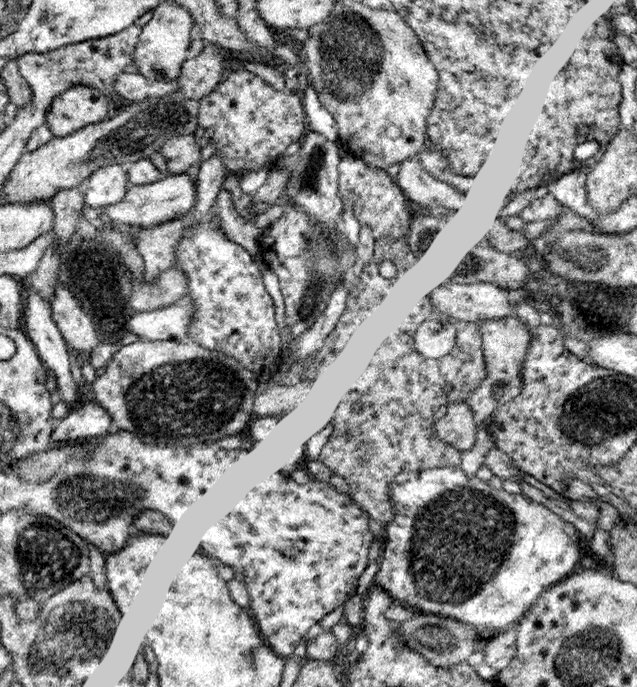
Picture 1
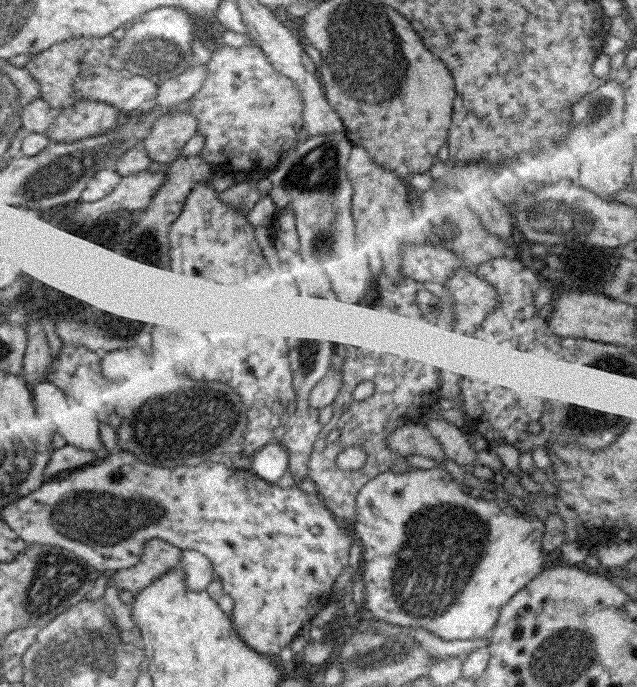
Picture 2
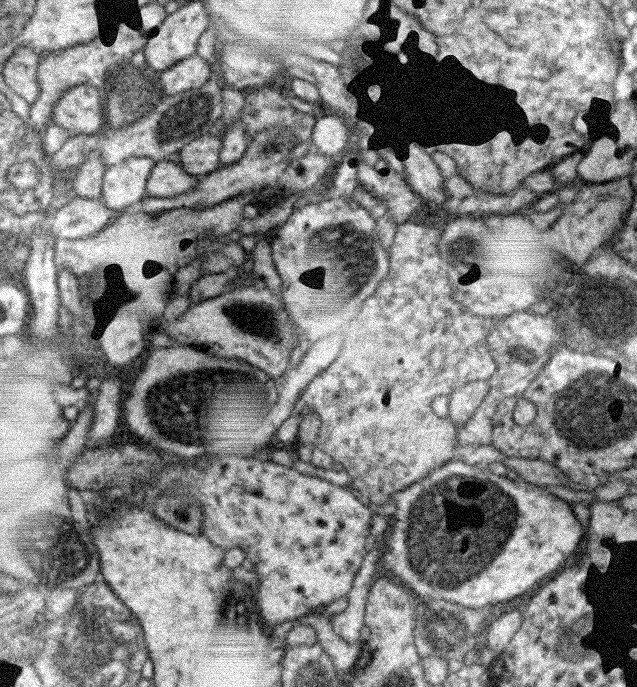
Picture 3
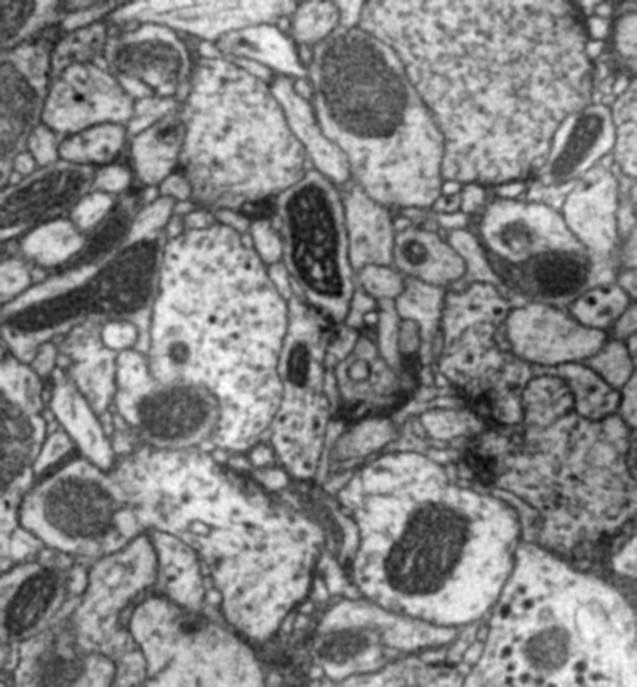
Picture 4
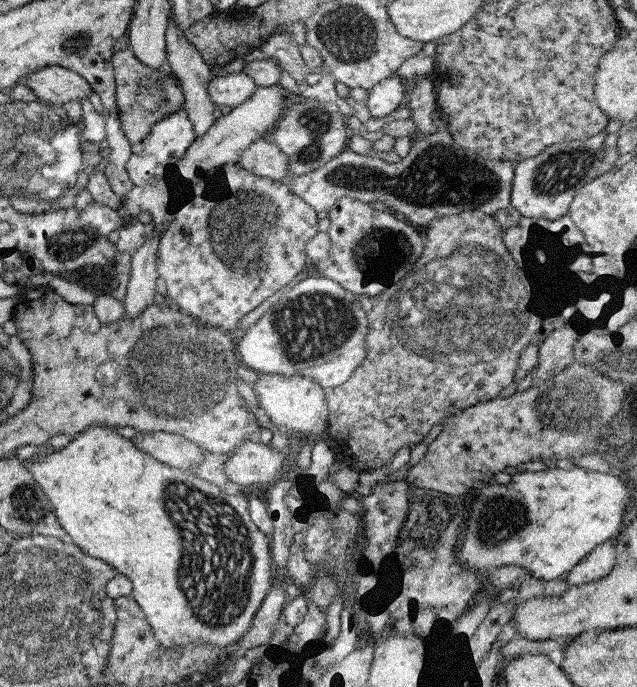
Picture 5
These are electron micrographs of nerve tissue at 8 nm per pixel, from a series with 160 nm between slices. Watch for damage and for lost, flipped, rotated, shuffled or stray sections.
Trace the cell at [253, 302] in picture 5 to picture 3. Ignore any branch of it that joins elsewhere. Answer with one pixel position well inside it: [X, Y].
[168, 179]

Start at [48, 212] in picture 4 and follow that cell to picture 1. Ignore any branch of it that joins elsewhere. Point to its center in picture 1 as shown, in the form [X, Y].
[136, 131]

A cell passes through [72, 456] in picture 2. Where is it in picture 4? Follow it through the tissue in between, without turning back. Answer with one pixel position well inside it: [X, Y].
[58, 446]

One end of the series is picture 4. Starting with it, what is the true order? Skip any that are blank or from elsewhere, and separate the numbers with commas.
4, 2, 1, 3, 5

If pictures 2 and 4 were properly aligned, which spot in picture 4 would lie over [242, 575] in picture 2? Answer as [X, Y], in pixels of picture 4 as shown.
[238, 567]

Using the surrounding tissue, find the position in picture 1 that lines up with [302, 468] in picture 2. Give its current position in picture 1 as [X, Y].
[312, 467]

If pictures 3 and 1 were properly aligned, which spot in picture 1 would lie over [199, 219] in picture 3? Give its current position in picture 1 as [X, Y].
[193, 214]

